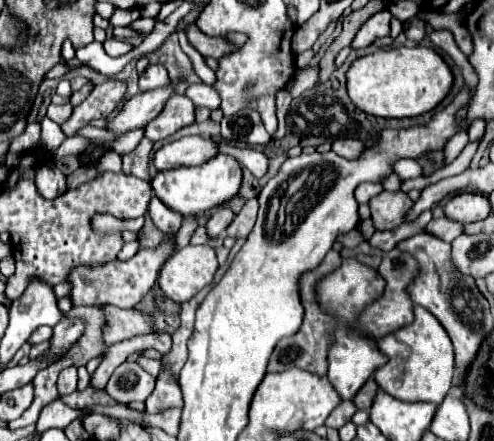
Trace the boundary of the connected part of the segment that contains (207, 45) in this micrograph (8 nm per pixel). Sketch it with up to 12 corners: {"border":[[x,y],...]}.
{"border":[[196,20],[184,26],[190,46],[202,56],[222,58],[236,46],[202,34]]}

